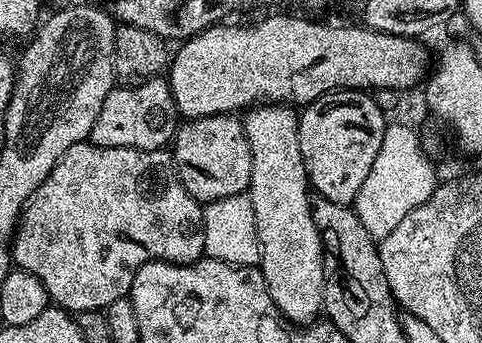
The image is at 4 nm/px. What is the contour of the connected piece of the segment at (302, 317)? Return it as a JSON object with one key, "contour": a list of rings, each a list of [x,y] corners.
{"contour":[[[257,104],[244,115],[243,121],[247,144],[251,144],[253,171],[247,193],[251,208],[255,208],[257,243],[261,249],[259,269],[281,317],[290,323],[309,324],[322,313],[325,304],[327,255],[321,244],[321,233],[313,219],[309,177],[303,168],[303,156],[299,152],[298,117],[298,111],[289,104]]]}

